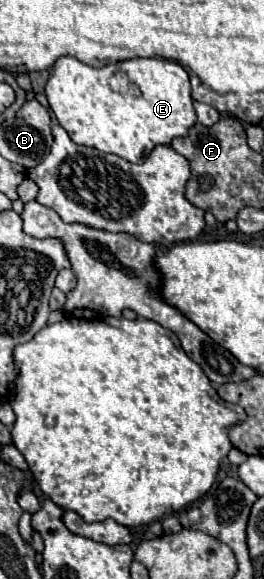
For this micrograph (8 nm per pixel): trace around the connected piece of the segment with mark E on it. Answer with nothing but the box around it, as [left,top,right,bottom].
[46,56,196,162]

